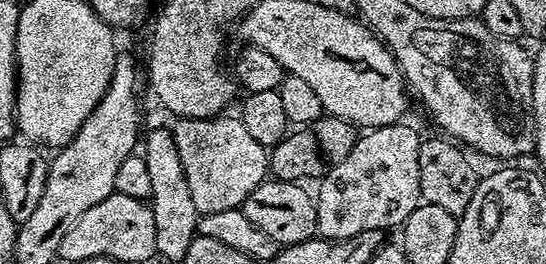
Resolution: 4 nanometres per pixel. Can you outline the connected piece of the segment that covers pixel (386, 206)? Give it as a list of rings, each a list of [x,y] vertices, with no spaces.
[[[396,123],[393,125],[382,125],[376,129],[366,130],[366,132],[360,136],[359,142],[353,147],[353,151],[349,151],[349,155],[345,155],[345,159],[341,159],[341,163],[330,166],[330,168],[322,174],[321,180],[318,182],[318,184],[320,183],[319,193],[317,192],[317,200],[315,203],[317,207],[317,223],[319,224],[317,230],[318,236],[327,237],[330,241],[340,241],[346,237],[361,235],[361,231],[377,231],[378,229],[390,231],[394,225],[395,228],[402,226],[403,221],[409,219],[411,212],[421,203],[421,178],[419,177],[417,160],[421,133],[418,133],[413,126],[407,124],[408,123]]]

